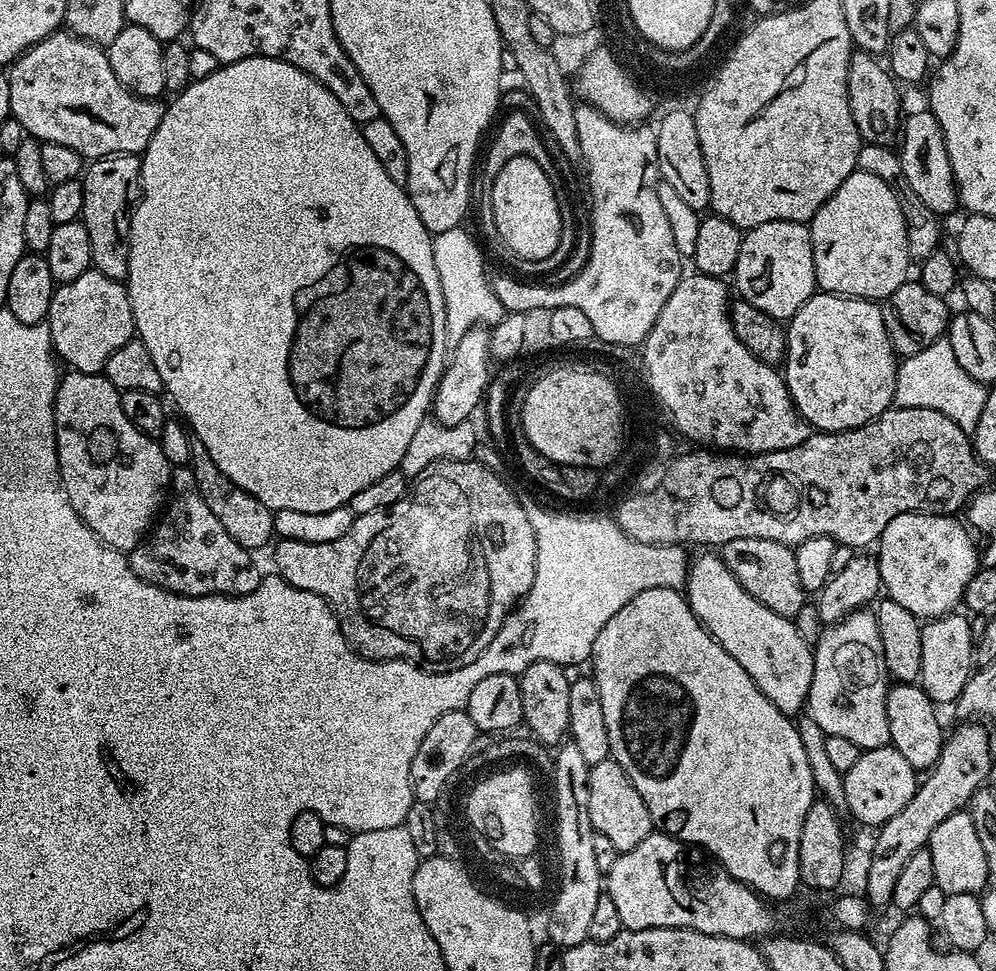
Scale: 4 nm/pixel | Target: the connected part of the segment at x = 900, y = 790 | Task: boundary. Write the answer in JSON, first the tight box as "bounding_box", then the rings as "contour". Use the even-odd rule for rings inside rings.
{"bounding_box":[843,746,918,826],"contour":[[[891,746],[861,751],[858,762],[843,773],[846,790],[846,812],[857,820],[860,826],[879,826],[890,822],[910,798],[914,798],[918,787],[918,772]]]}

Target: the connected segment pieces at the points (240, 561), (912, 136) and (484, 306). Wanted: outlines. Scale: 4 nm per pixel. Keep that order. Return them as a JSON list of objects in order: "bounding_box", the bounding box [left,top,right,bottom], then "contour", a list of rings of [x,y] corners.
[{"bounding_box":[128,466,262,596],"contour":[[[188,466],[171,469],[170,499],[155,527],[132,549],[128,564],[138,578],[179,596],[250,594],[262,579],[262,572],[252,561],[253,553],[226,534],[226,526],[214,518],[212,504],[204,501],[200,484],[190,469]]]},{"bounding_box":[898,110,958,217],"contour":[[[931,110],[912,112],[903,117],[902,127],[898,133],[898,155],[902,174],[910,182],[910,190],[918,194],[922,206],[926,206],[937,216],[947,217],[947,212],[958,208],[956,179],[950,166],[950,154],[946,154],[946,142],[942,138],[942,126],[934,118]]]},{"bounding_box":[432,227,504,341],"contour":[[[467,227],[451,228],[435,233],[432,237],[434,266],[444,295],[446,306],[446,330],[449,341],[461,340],[477,326],[497,324],[504,316],[502,302],[494,298],[490,272],[484,269],[484,256],[476,240],[467,232]]]}]

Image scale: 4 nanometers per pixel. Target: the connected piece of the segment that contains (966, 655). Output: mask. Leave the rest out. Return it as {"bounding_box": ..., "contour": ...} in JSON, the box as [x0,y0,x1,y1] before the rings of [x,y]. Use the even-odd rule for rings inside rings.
{"bounding_box":[918,615,974,706],"contour":[[[956,615],[938,616],[922,627],[922,670],[918,683],[937,706],[955,705],[974,671],[974,641],[969,617]]]}

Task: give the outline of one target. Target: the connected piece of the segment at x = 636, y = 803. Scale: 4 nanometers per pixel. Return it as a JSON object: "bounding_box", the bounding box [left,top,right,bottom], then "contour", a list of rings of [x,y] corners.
{"bounding_box":[589,758,654,853],"contour":[[[611,758],[591,765],[589,774],[589,818],[594,832],[606,834],[606,838],[617,850],[617,853],[629,852],[654,831],[650,810],[642,802],[642,794],[634,790],[634,782]]]}

